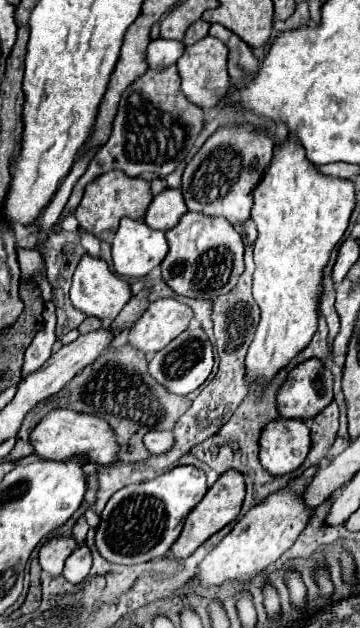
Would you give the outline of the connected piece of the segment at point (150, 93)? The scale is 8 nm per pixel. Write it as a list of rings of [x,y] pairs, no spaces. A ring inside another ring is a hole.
[[[169,66],[163,70],[147,70],[135,84],[131,84],[123,92],[109,142],[97,152],[97,156],[89,162],[87,172],[73,186],[67,206],[63,208],[53,231],[60,232],[63,221],[69,214],[75,212],[75,208],[81,202],[85,186],[109,170],[121,170],[127,176],[143,176],[143,174],[157,174],[161,178],[169,176],[189,154],[187,144],[179,140],[197,138],[201,128],[203,128],[203,110],[191,104],[181,92],[177,66]]]

